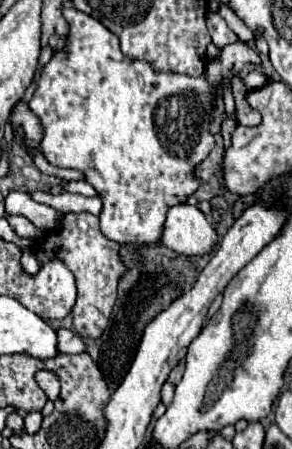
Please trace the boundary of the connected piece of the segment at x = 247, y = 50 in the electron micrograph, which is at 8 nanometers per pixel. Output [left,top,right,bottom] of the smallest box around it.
[207,41,261,87]

